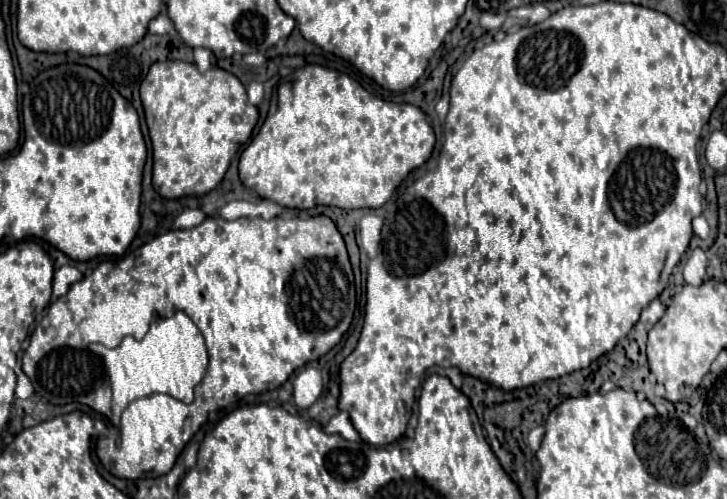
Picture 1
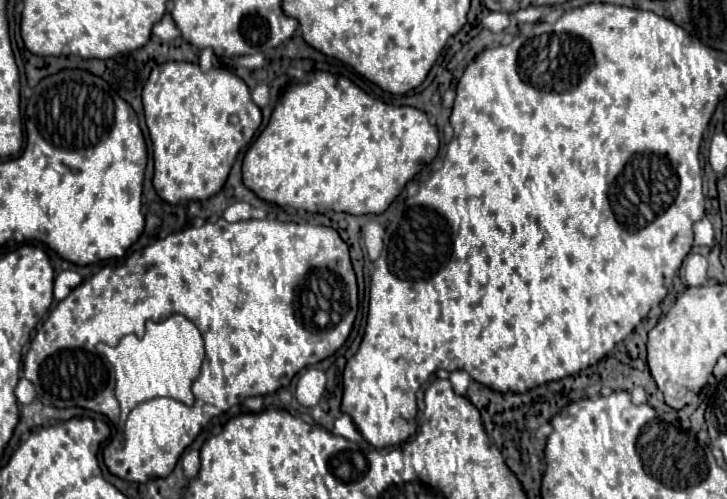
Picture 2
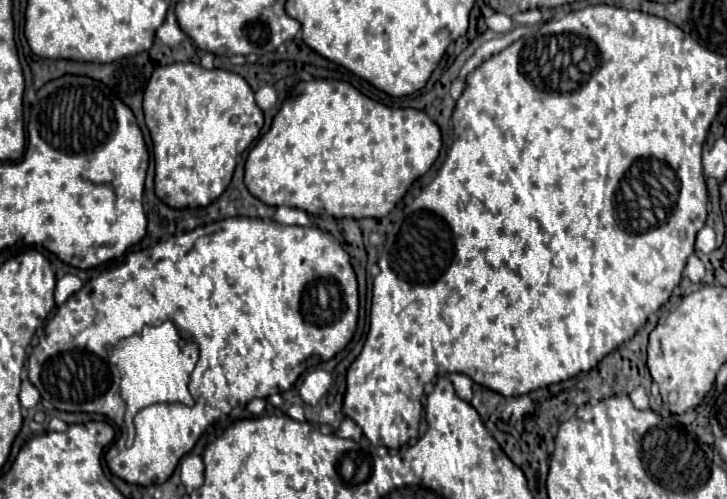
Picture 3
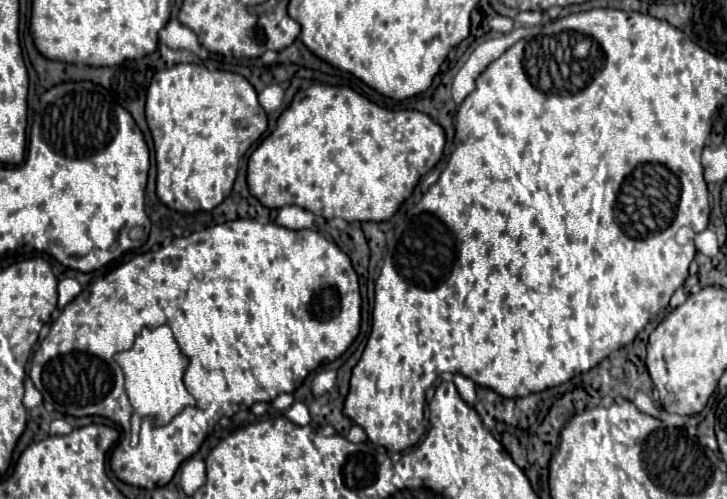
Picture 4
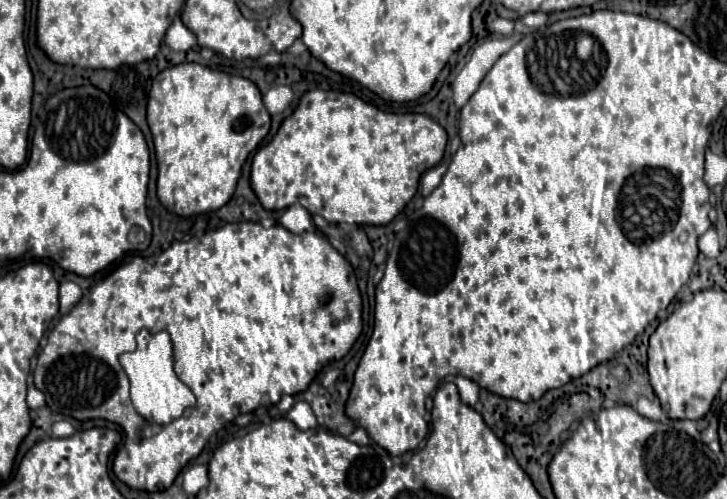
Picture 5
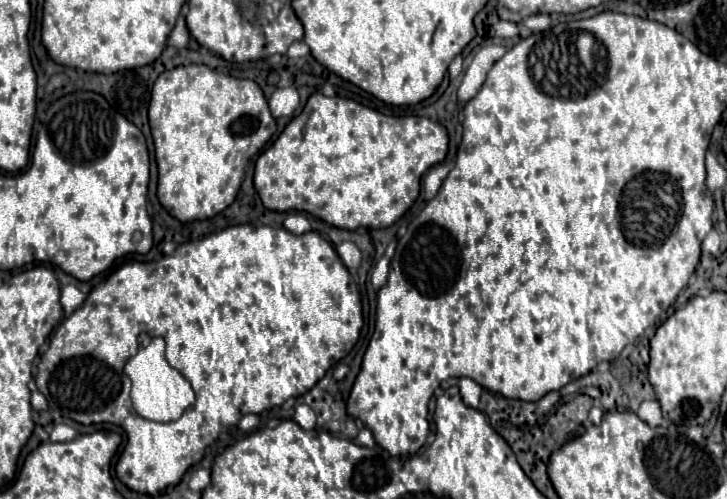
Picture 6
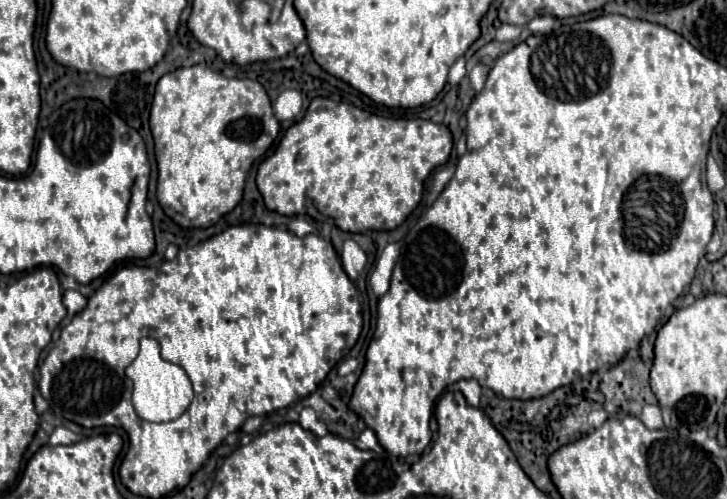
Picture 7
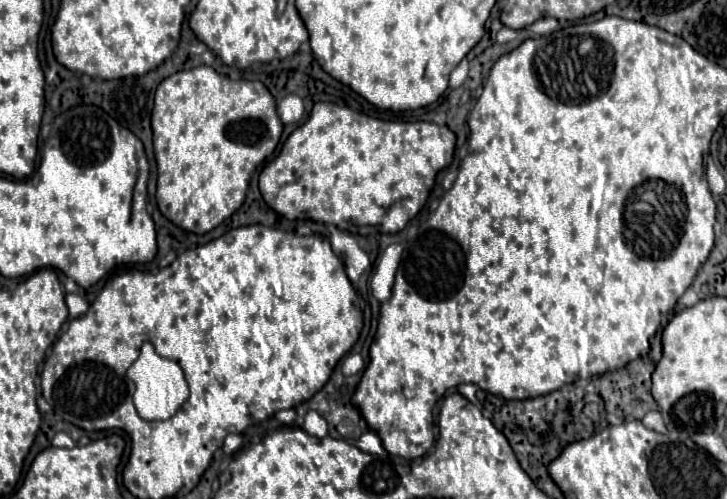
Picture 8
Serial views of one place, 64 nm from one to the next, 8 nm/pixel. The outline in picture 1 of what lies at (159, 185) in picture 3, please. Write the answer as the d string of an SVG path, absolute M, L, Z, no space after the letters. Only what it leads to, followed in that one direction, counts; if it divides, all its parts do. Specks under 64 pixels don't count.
M182 60L152 64L148 76L144 78L144 84L140 84L140 98L152 140L152 186L164 198L204 196L212 188L216 188L224 178L232 156L238 152L238 148L246 146L258 122L258 108L248 102L244 84L234 74L222 68L210 68L208 72L200 74L194 64Z

